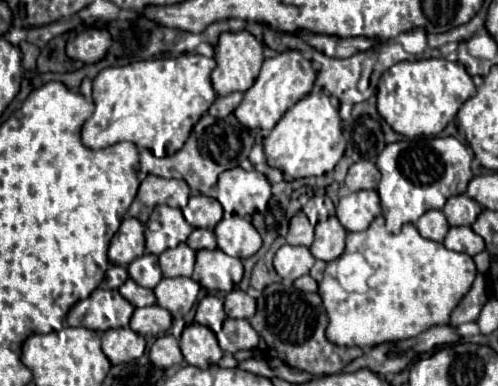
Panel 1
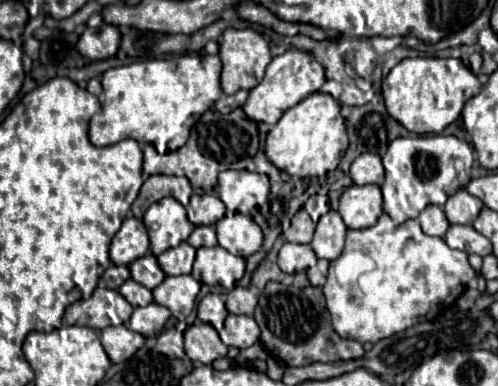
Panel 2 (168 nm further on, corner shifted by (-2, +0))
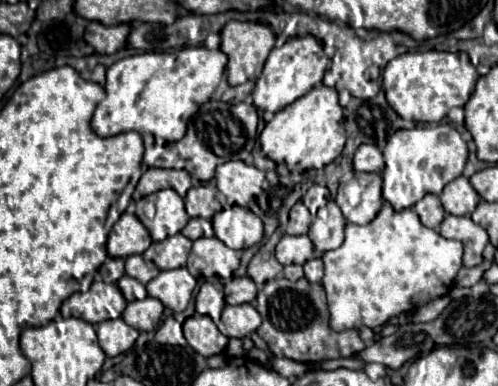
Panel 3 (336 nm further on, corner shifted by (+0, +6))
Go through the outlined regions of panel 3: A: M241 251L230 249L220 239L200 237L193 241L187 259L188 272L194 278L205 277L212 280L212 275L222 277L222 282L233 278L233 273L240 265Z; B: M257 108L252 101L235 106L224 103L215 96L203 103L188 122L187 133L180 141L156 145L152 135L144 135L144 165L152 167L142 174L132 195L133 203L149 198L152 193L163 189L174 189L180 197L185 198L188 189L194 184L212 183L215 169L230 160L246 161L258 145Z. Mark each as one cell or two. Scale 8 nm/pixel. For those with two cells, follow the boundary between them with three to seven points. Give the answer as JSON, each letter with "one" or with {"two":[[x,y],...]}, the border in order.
{"A":"one","B":{"two":[[152,168],[183,168],[194,181]]}}

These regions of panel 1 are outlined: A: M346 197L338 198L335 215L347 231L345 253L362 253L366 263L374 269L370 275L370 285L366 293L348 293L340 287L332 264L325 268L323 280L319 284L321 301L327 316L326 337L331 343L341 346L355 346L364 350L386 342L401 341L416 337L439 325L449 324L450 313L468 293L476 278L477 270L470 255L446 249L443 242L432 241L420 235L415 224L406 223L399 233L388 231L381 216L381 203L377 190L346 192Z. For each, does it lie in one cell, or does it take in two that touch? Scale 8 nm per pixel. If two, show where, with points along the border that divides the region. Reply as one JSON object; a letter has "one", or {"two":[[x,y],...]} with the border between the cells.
{"A":{"two":[[380,216],[377,216],[363,230],[347,232]]}}

